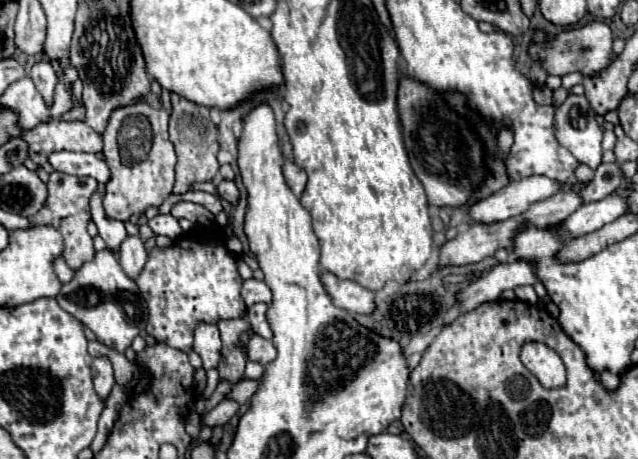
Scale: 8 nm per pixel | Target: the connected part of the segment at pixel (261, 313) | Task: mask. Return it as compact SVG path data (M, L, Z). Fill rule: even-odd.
M255 303L247 309L247 319L253 327L253 331L265 339L271 339L273 337L273 331L269 327L269 321L267 321L267 305L265 303Z

